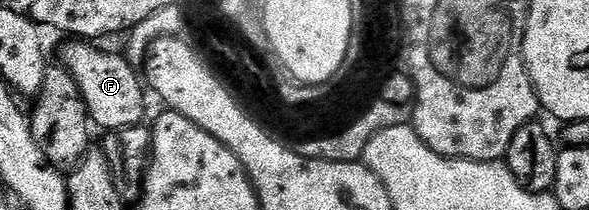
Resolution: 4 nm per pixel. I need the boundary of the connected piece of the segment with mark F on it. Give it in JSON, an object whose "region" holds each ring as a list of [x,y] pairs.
{"region":[[[71,41],[63,51],[61,66],[69,69],[73,81],[77,81],[83,104],[87,106],[90,122],[104,132],[137,127],[144,122],[143,114],[147,103],[143,100],[144,80],[136,73],[136,68],[122,55],[110,55],[102,51],[102,46],[87,41]]]}

